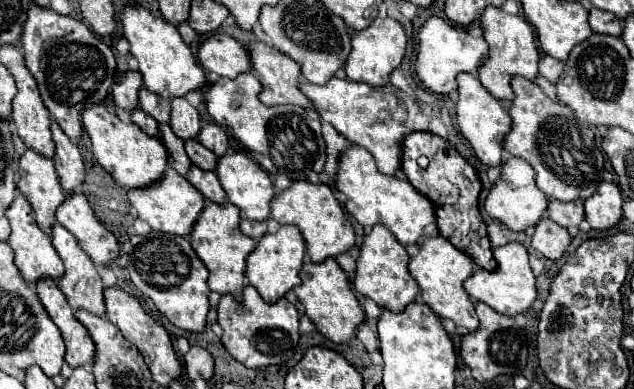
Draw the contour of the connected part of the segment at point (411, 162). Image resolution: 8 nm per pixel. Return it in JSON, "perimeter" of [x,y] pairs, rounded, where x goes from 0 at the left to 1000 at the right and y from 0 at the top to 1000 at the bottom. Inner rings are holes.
{"perimeter":[[[648,342],[636,368],[636,445],[648,476],[683,517],[689,548],[689,584],[696,609],[708,614],[724,645],[740,656],[759,692],[778,697],[784,686],[778,666],[778,640],[771,630],[768,589],[756,548],[756,496],[759,465],[752,440],[715,383],[715,373],[683,342]],[[674,404],[674,434],[661,429],[658,409]]]}

